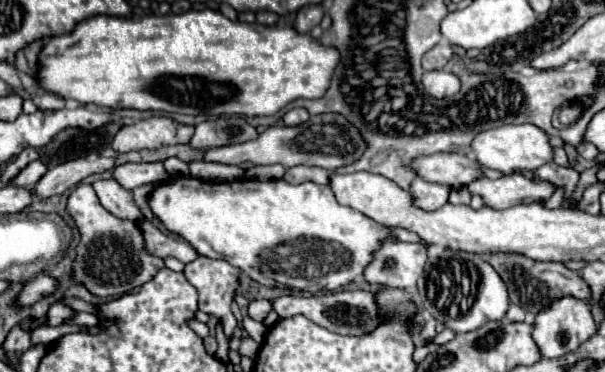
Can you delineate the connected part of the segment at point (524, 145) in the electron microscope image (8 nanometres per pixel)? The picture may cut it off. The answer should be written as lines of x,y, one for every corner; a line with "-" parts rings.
508,124
504,128
480,132
472,142
472,150
476,152
476,158
484,168
494,168
502,174
512,174
516,170
536,172
540,166
552,162
554,156
554,148
550,144
548,134
534,124

